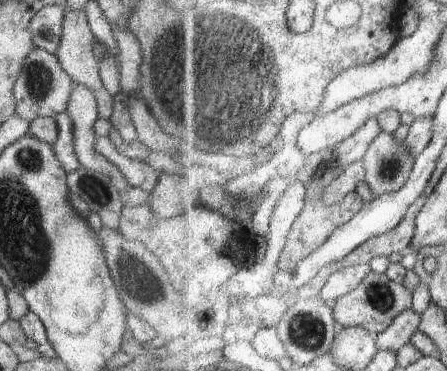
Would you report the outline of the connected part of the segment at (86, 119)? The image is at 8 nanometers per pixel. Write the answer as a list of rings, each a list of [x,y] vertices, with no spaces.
[[[72,84],[70,100],[65,110],[74,124],[74,152],[81,166],[108,176],[120,193],[131,188],[117,166],[94,150],[96,134],[94,122],[99,119],[94,94],[82,84]]]

